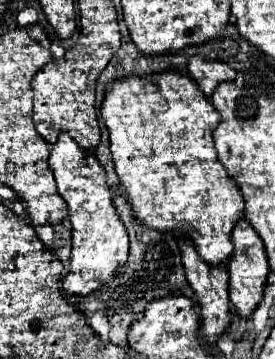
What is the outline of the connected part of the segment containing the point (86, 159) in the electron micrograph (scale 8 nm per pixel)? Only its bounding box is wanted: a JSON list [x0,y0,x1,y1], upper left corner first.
[50,132,128,294]

